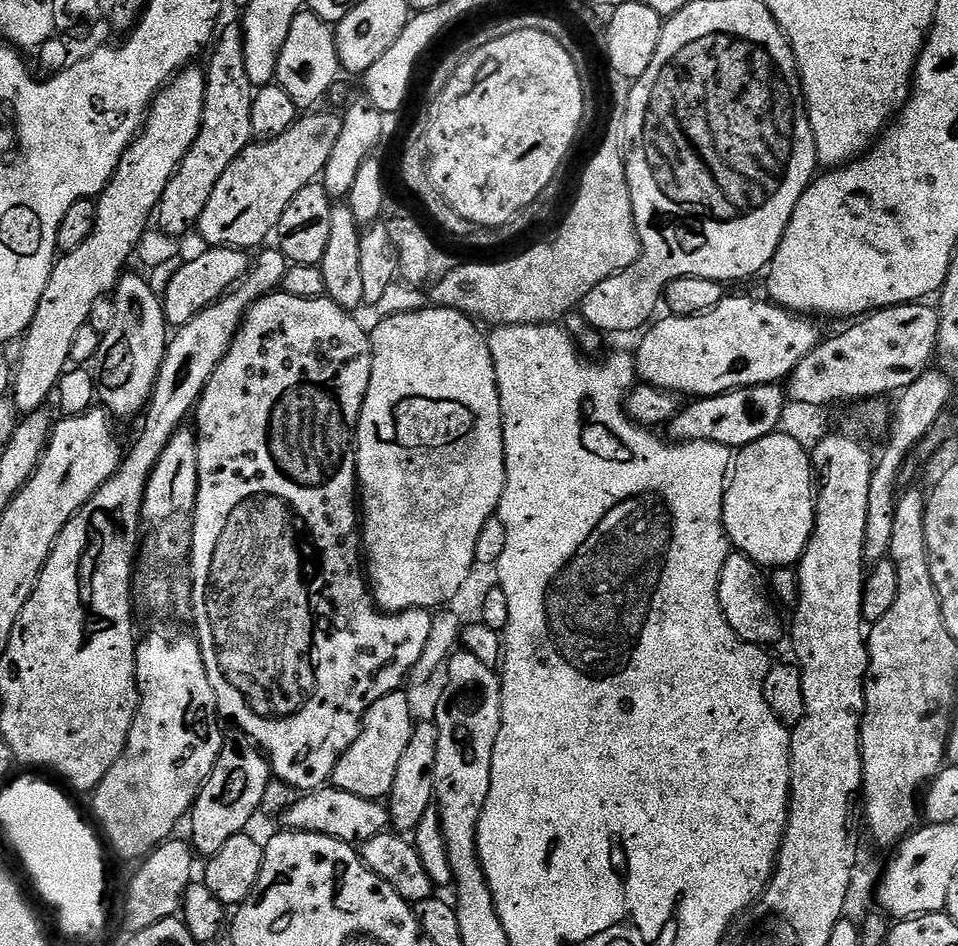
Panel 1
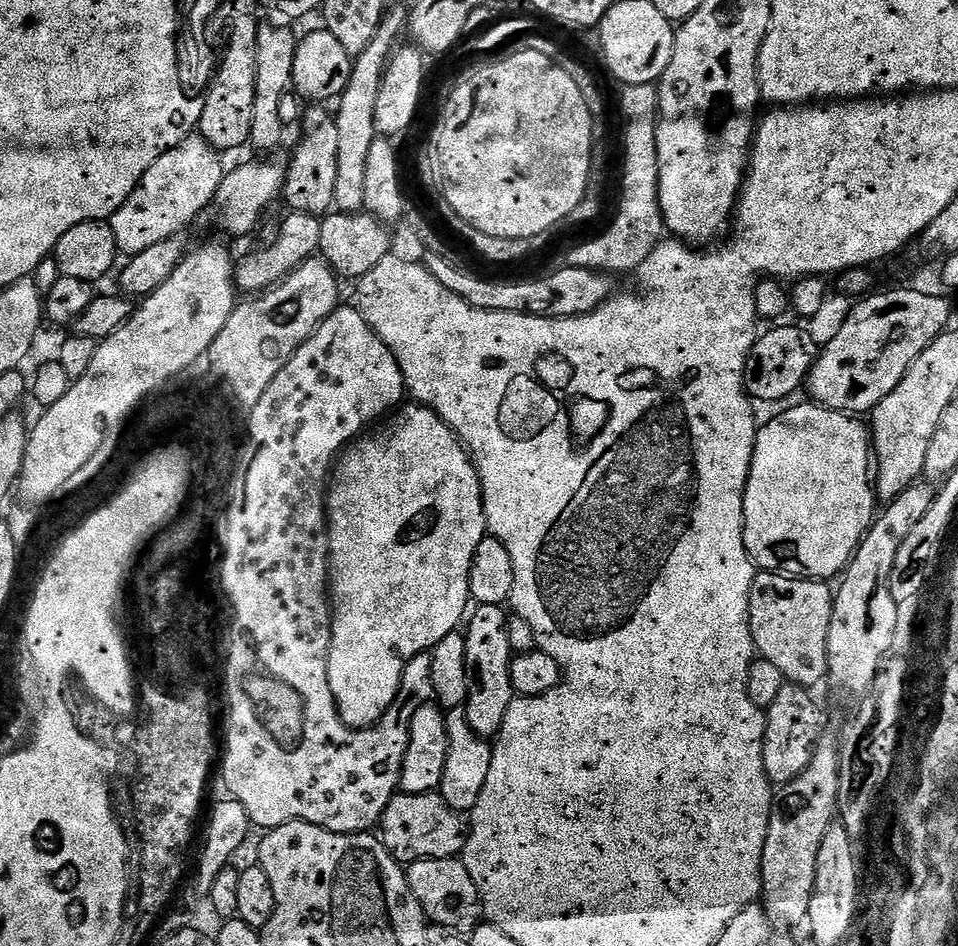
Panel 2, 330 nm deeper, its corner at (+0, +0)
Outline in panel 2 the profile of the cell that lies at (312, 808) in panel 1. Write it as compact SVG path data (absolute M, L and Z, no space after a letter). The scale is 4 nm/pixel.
M423 792L413 796L397 794L386 806L378 825L378 839L385 850L401 866L416 860L456 858L464 851L466 824L461 813L444 801L436 792Z

